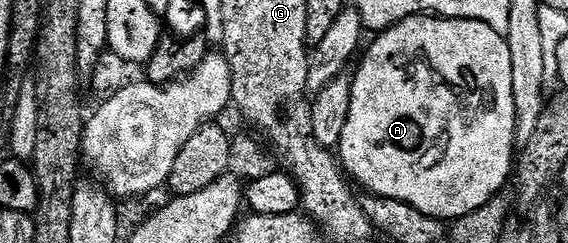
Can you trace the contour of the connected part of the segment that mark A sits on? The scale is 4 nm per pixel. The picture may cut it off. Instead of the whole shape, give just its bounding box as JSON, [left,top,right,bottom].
[337,16,517,222]

